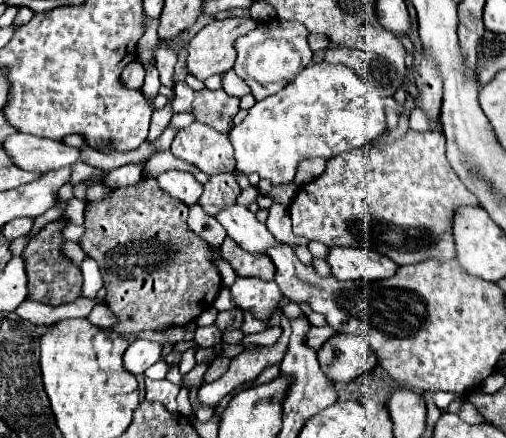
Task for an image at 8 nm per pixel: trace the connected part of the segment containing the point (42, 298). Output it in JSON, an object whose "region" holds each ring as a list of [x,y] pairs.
{"region":[[[62,216],[50,224],[46,224],[32,240],[30,244],[24,248],[22,258],[26,260],[26,276],[28,276],[28,298],[42,302],[42,304],[50,304],[50,306],[60,306],[60,304],[68,304],[74,302],[76,298],[82,296],[82,272],[80,268],[68,260],[62,252],[62,244],[64,244],[64,236],[62,230],[64,226],[68,226],[70,222]]]}

